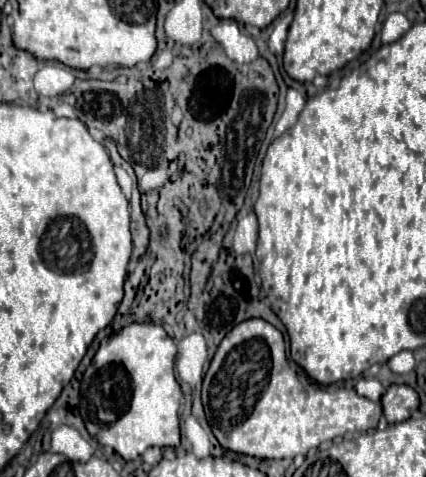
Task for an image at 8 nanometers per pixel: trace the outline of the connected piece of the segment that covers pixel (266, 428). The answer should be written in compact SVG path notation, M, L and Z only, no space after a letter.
M251 318L237 324L219 344L211 366L203 378L203 408L211 432L219 444L237 454L247 454L255 458L271 460L293 460L297 454L307 454L311 448L319 448L323 442L343 438L347 432L369 432L377 428L377 422L383 414L379 402L371 402L359 396L353 388L341 388L335 392L317 392L307 394L297 374L291 370L285 356L283 334L261 318Z

